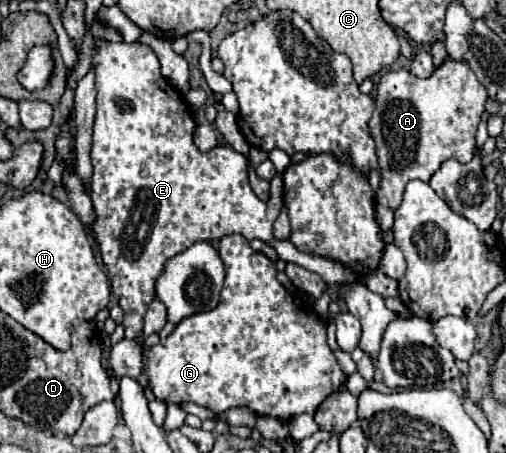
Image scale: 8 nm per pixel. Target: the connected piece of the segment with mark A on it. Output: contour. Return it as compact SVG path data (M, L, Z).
M448 57L442 65L434 67L432 75L426 79L420 79L406 69L382 75L376 87L374 113L368 123L380 165L380 189L376 201L396 209L410 179L428 183L444 161L472 161L476 149L474 135L486 101L488 93L476 79L468 61L454 61Z

